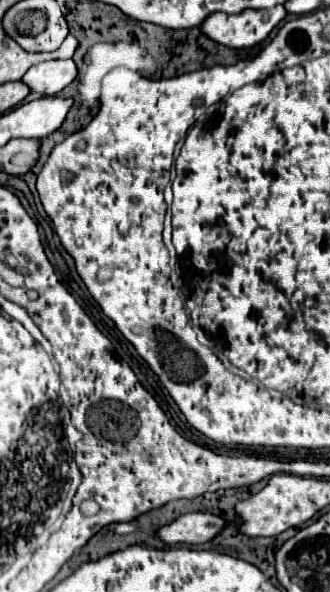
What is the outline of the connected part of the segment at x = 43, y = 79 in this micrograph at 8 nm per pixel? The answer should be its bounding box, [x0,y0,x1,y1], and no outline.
[20,59,76,95]

